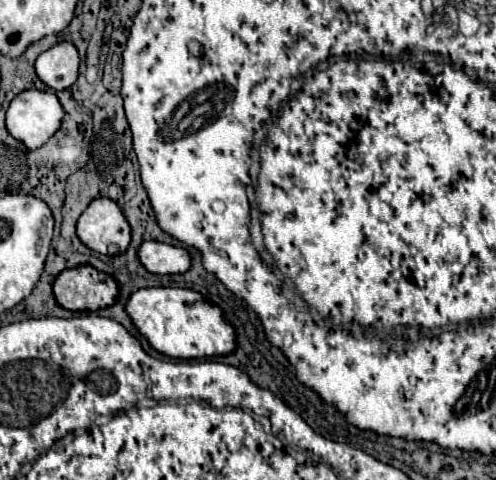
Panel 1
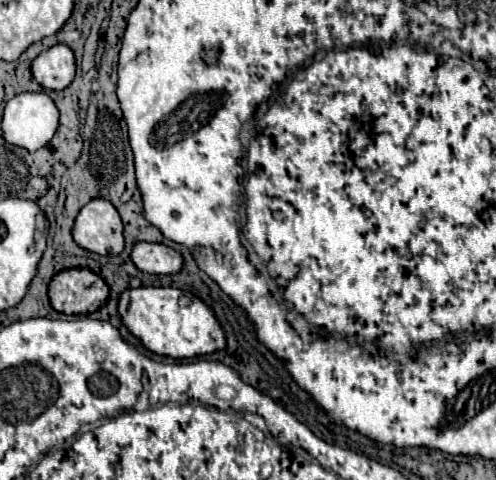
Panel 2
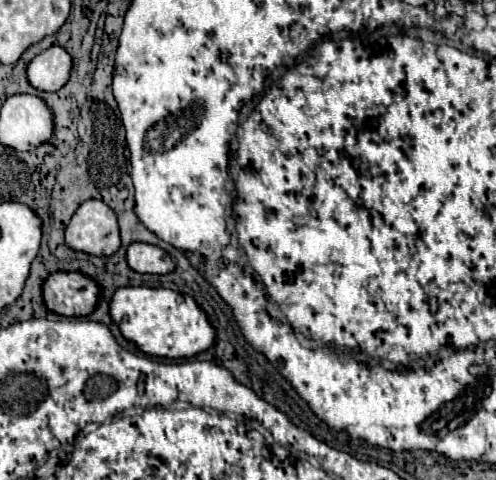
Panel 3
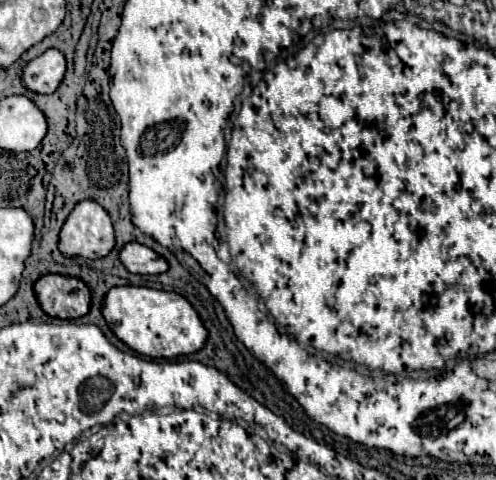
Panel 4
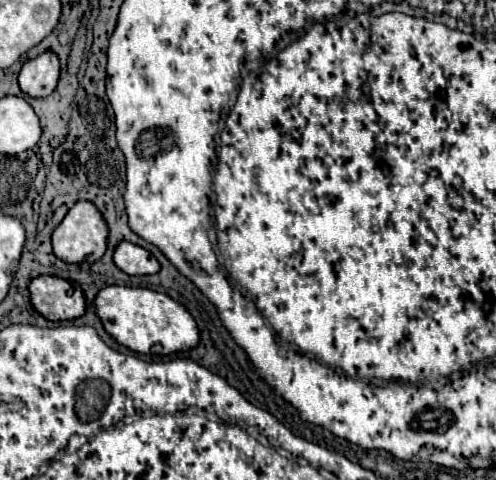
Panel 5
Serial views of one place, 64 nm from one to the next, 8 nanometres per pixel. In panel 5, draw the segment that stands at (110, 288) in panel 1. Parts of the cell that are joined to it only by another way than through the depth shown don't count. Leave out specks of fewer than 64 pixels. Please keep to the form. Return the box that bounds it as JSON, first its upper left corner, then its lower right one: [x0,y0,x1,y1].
[30,276,86,320]

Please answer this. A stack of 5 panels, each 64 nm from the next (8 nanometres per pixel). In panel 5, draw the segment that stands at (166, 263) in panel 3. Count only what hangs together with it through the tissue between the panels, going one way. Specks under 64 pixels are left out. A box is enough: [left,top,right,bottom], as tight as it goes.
[114,242,160,274]

